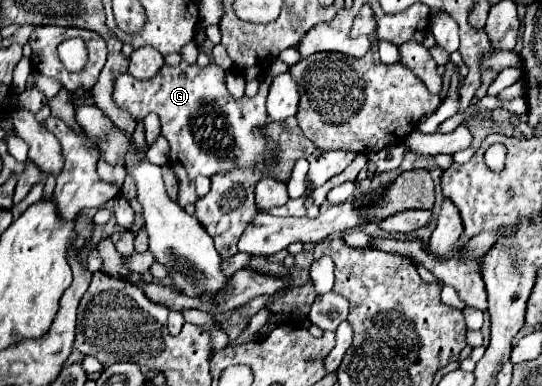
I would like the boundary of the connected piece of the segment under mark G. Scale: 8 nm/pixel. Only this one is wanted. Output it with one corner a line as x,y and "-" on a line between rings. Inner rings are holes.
181,62
177,66
163,64
157,76
149,80
133,80
129,74
119,76
113,100
135,120
145,118
149,112
159,116
161,134
171,146
171,168
179,180
179,206
187,206
197,200
197,176
213,178
235,168
257,168
257,172
265,172
265,164
277,160
279,146
275,142
269,144
271,140
267,140
263,132
267,124
265,98
271,83
272,77
266,75
260,79
257,96
235,100
225,88
225,70
217,64
211,62
205,68
199,68
197,64
-
203,106
211,112
199,112

